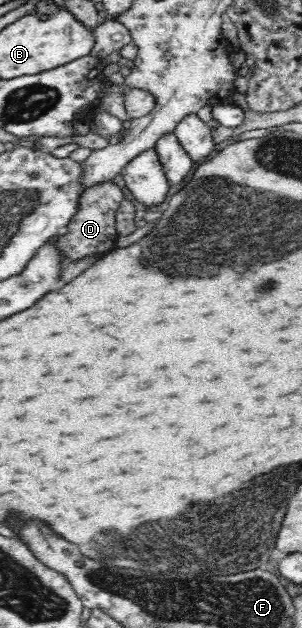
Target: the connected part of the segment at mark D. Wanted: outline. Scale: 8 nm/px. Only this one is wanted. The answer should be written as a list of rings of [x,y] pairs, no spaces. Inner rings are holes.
[[[105,181],[94,184],[86,188],[78,201],[78,211],[70,217],[70,224],[58,234],[57,247],[61,257],[63,257],[64,266],[77,262],[86,257],[95,257],[97,260],[102,259],[108,252],[114,251],[118,243],[118,229],[117,229],[117,211],[120,204],[124,201],[124,193],[118,184],[112,181]]]

